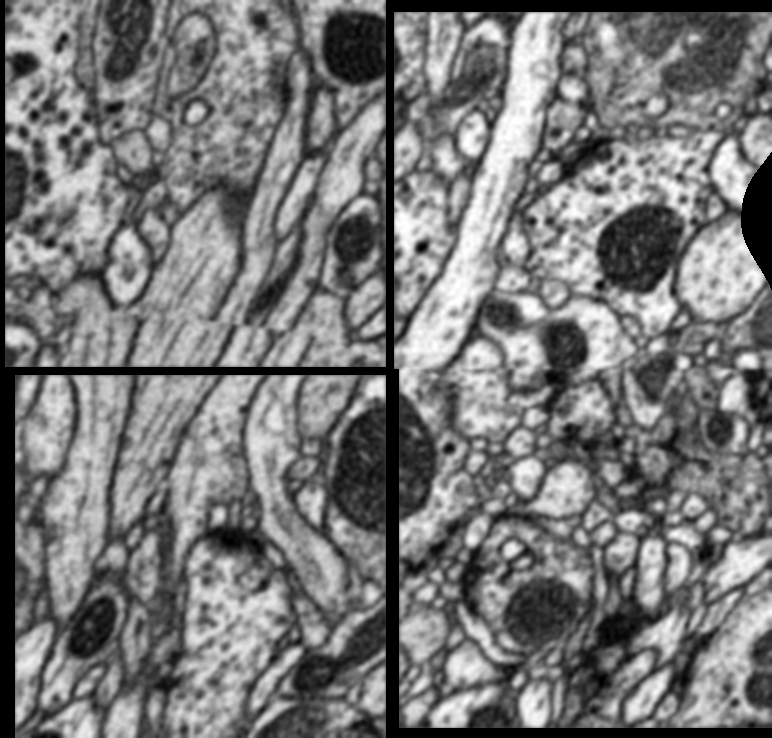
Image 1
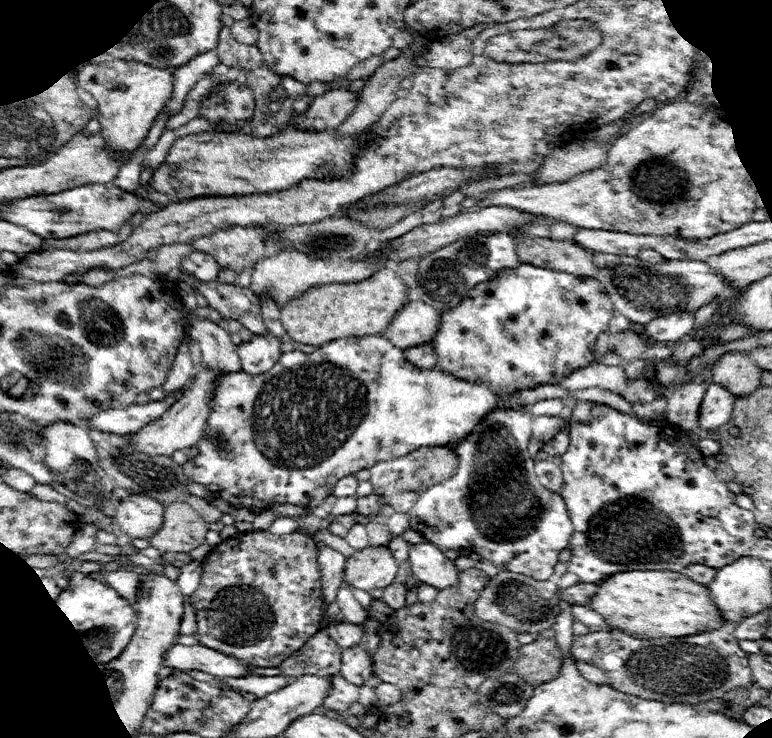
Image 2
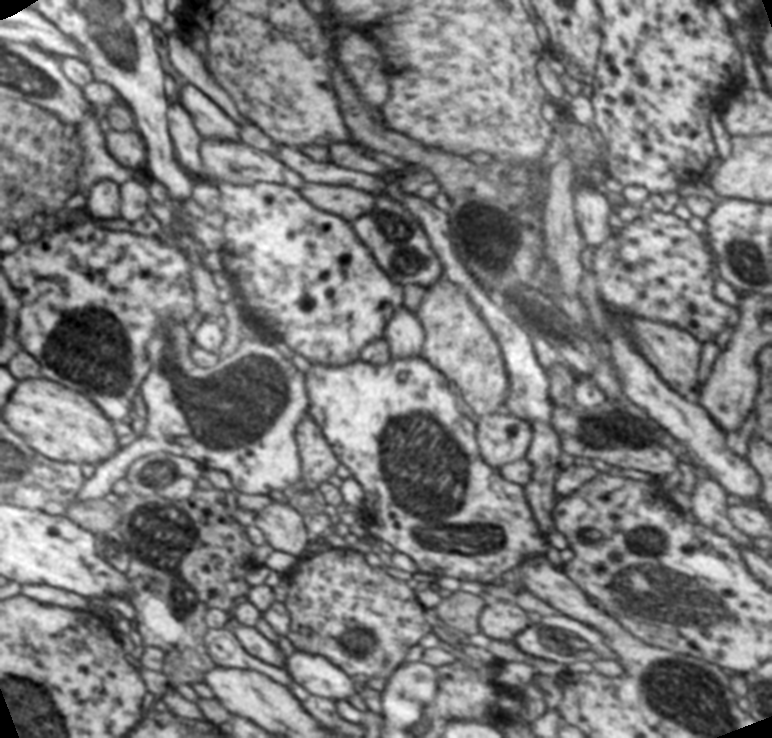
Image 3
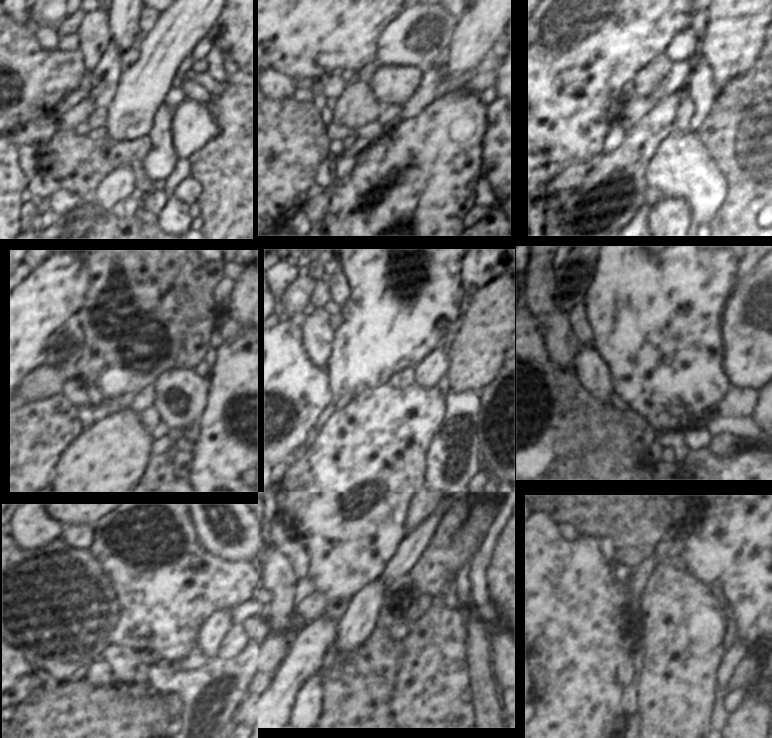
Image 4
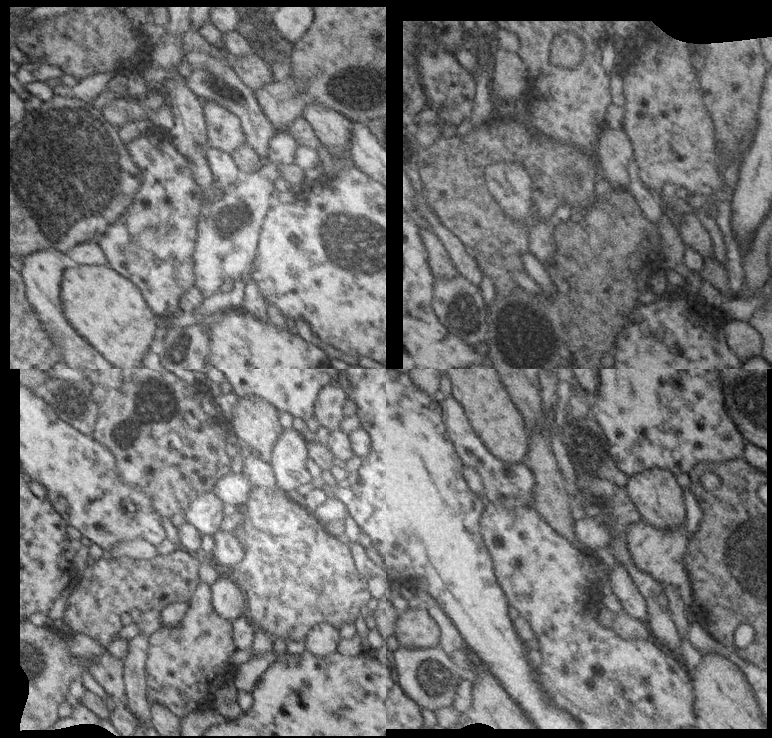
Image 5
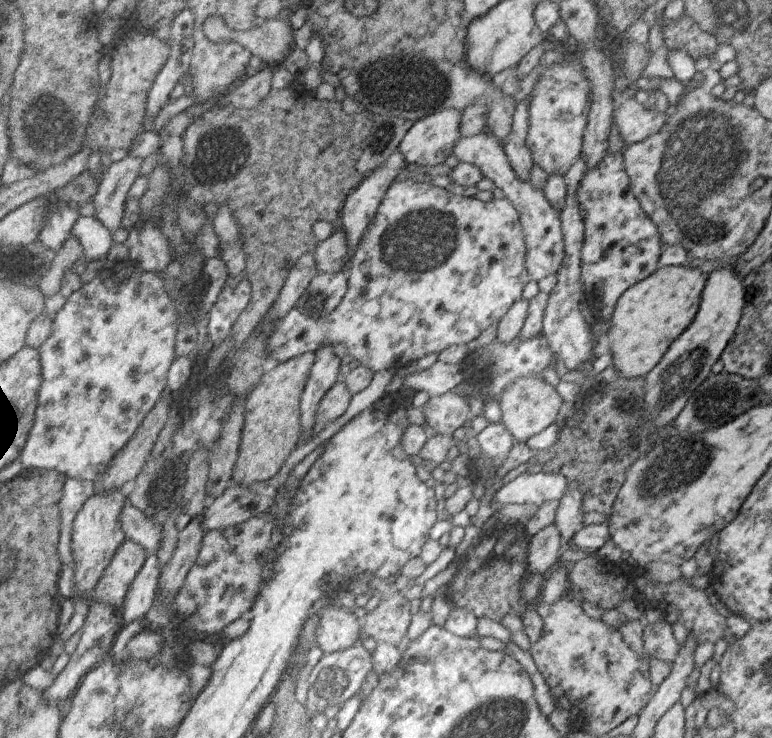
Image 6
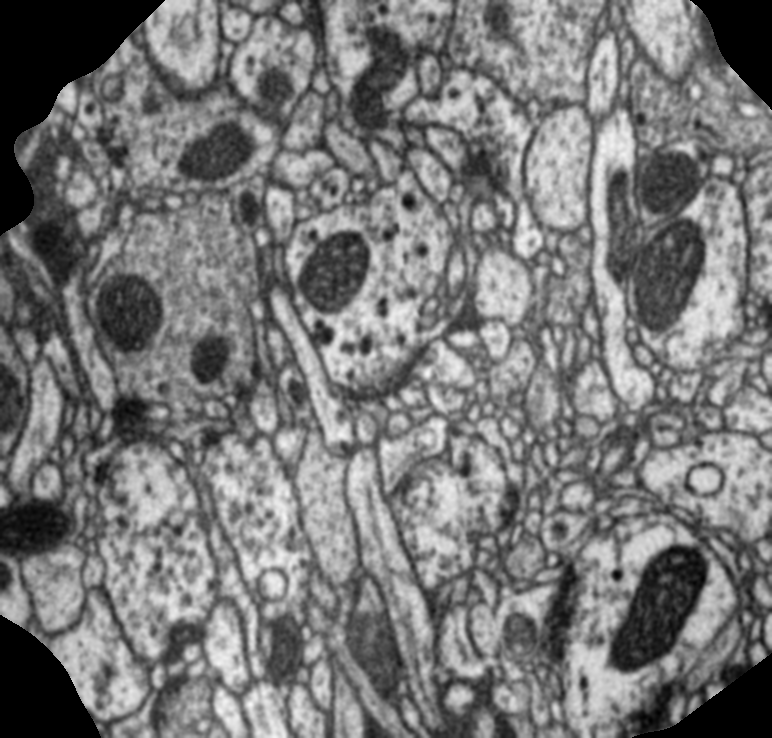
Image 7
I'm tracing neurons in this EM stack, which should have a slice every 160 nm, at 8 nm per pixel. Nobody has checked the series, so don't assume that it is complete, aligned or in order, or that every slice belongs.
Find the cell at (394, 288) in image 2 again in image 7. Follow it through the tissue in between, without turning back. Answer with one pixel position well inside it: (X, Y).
(330, 524)

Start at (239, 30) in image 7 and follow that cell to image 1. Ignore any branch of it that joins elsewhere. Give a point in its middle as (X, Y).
(474, 132)

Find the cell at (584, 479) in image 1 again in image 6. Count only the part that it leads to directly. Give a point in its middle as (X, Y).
(527, 409)

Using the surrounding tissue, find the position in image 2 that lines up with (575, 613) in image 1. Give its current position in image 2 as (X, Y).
(251, 644)

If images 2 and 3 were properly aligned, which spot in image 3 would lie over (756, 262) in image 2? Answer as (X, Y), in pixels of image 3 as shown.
(173, 66)

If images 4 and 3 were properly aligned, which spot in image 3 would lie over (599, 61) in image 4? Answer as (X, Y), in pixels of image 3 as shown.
(673, 552)

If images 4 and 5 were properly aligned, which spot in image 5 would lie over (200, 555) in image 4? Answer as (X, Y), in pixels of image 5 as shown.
(193, 214)

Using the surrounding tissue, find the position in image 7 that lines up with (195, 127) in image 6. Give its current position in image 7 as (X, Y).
(92, 306)

